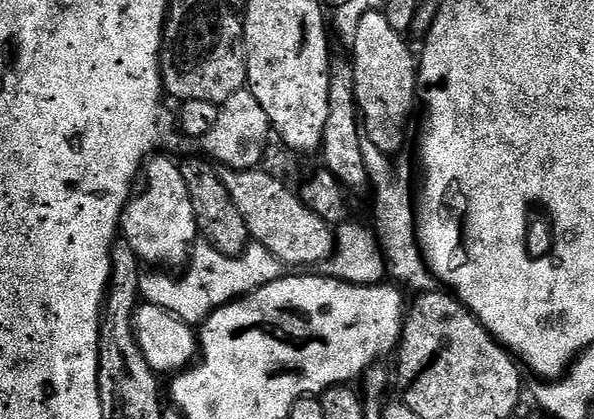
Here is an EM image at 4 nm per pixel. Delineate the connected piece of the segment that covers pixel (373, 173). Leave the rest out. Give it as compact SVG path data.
M361 137L361 153L365 160L365 173L370 190L375 190L375 223L373 230L381 253L387 262L387 273L392 284L398 285L407 293L440 290L441 284L435 278L427 260L423 257L423 249L419 245L419 229L417 226L417 203L413 198L413 187L399 176L392 160L369 137Z

